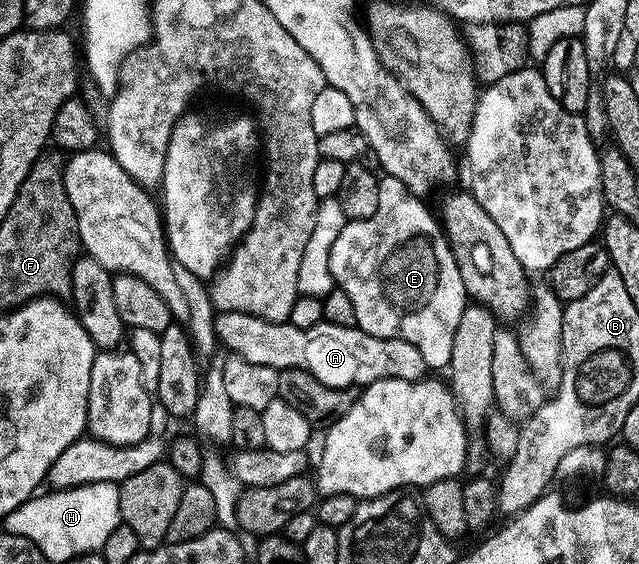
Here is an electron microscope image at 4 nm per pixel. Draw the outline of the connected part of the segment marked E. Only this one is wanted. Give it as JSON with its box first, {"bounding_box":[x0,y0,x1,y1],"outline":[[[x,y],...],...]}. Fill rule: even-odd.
{"bounding_box":[329,175,467,369],"outline":[[[390,175],[379,178],[379,209],[375,209],[375,213],[371,213],[371,217],[366,219],[351,219],[346,222],[343,233],[339,233],[339,237],[335,237],[335,245],[331,245],[329,264],[334,284],[341,287],[343,293],[347,293],[347,297],[351,297],[351,306],[355,309],[355,321],[358,329],[369,333],[371,337],[401,338],[403,341],[410,342],[419,349],[423,355],[423,361],[426,362],[429,369],[435,369],[435,367],[445,369],[448,368],[451,361],[451,345],[455,341],[455,329],[459,326],[459,317],[463,317],[463,309],[467,306],[467,296],[463,277],[459,277],[459,265],[455,261],[453,250],[449,248],[449,241],[445,237],[438,216],[434,212],[433,215],[429,212],[429,207],[425,202],[426,200],[422,196],[415,195],[411,189],[407,189],[407,185],[403,185],[403,181]]]}

